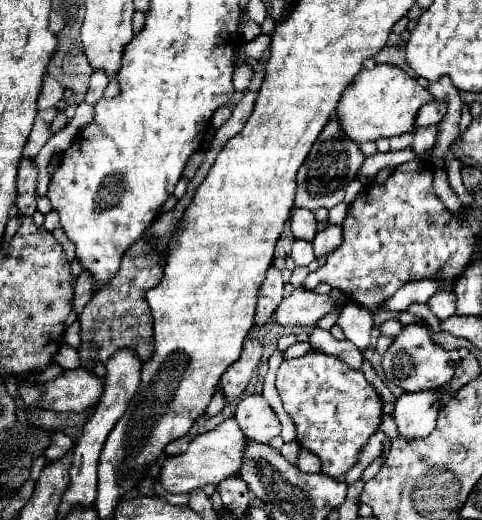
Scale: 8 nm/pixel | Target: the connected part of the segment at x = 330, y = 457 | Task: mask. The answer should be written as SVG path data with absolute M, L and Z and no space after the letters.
M309 352L301 358L283 360L277 374L277 390L285 412L297 426L297 442L317 454L323 472L343 476L357 462L359 450L379 428L383 402L361 370L353 370L335 356Z

